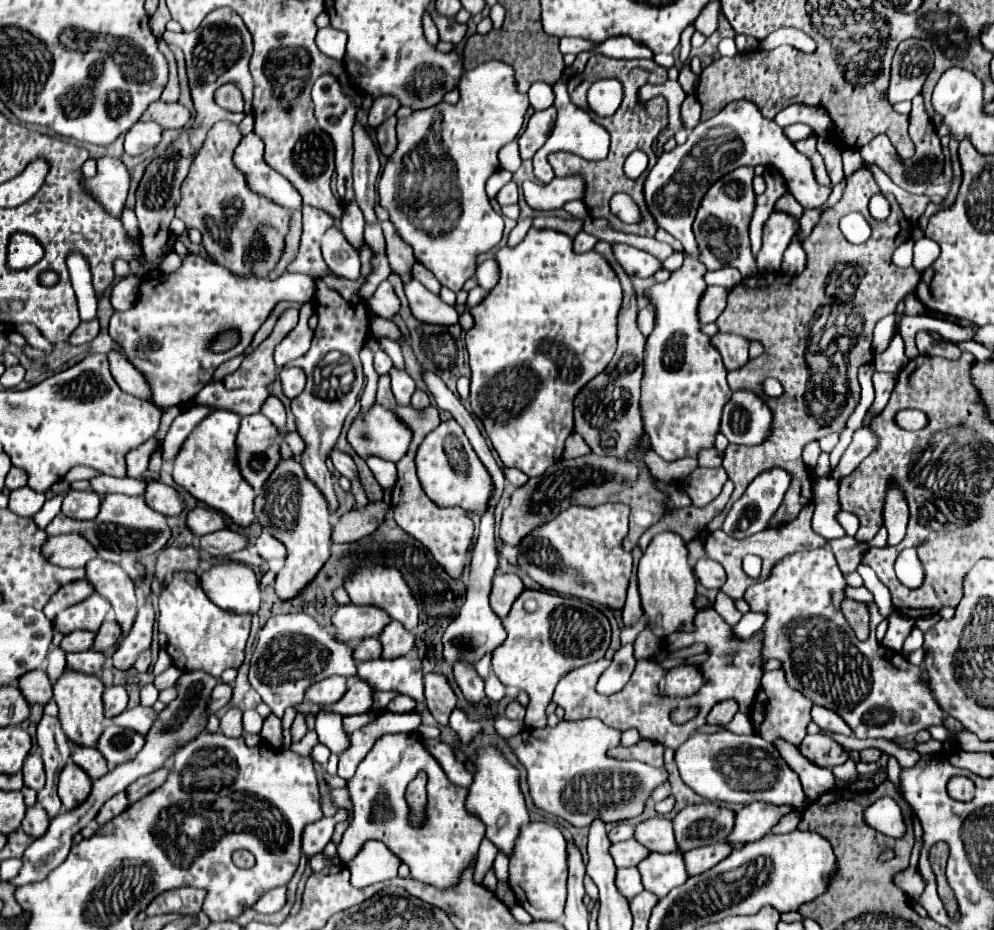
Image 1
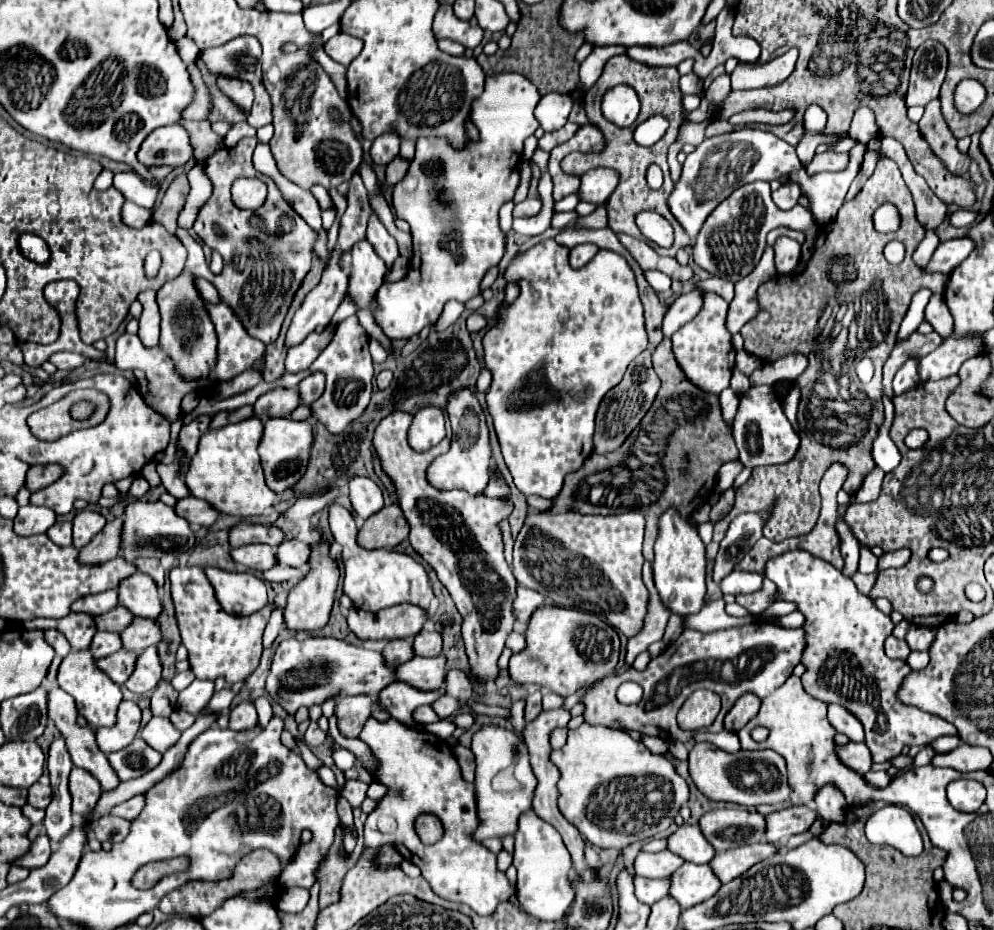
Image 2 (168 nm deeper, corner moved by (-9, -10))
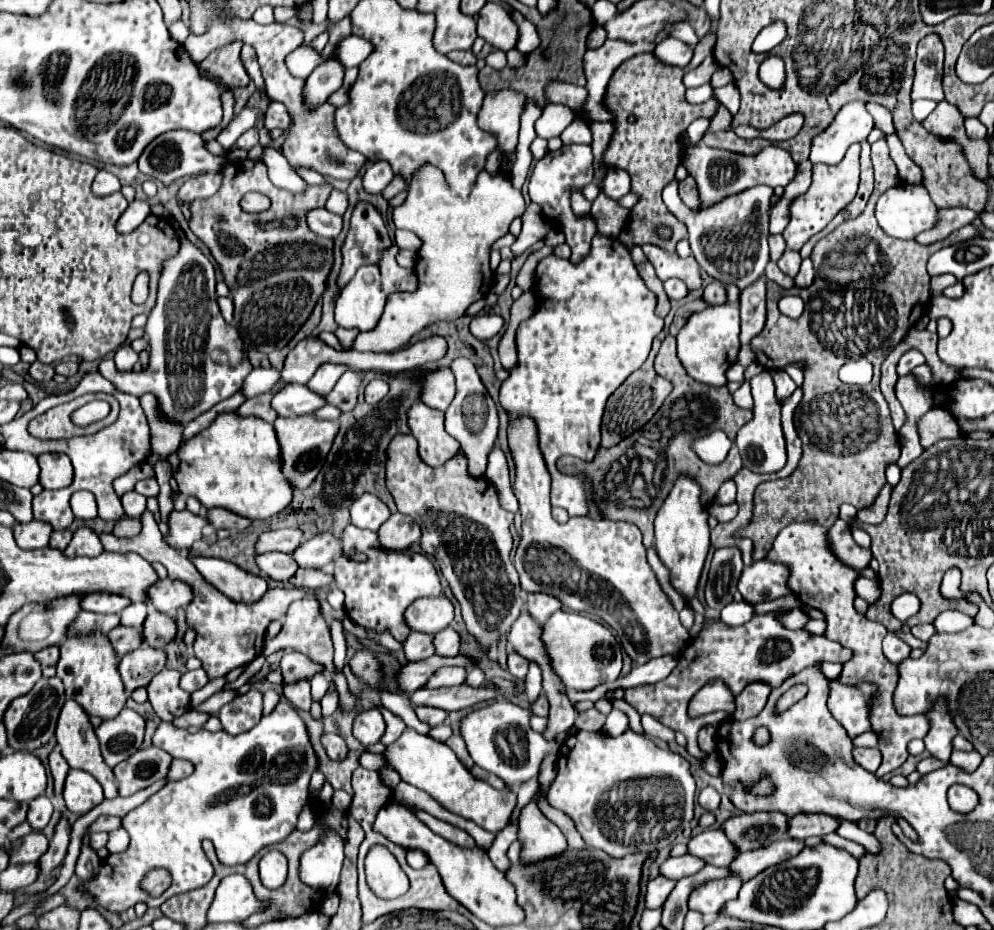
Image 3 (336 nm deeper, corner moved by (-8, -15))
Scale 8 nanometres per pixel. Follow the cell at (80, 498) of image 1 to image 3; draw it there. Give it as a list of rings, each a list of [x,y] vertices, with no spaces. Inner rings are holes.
[[[79,528],[73,534],[71,544],[65,548],[65,556],[73,558],[73,556],[89,556],[95,558],[103,552],[103,546],[99,542],[99,534],[91,528]]]

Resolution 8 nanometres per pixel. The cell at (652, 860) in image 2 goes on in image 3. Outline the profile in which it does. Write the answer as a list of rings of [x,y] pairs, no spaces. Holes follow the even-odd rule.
[[[685,854],[681,858],[669,858],[661,866],[663,876],[671,876],[671,880],[681,880],[683,876],[693,876],[705,866],[705,860],[699,860],[697,856]]]

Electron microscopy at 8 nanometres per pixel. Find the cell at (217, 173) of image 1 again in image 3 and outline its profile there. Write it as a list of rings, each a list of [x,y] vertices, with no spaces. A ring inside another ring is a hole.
[[[227,160],[223,188],[203,202],[189,204],[189,228],[209,246],[221,266],[235,302],[233,324],[249,348],[265,354],[285,348],[327,290],[327,278],[333,268],[333,240],[309,230],[307,212],[323,208],[331,190],[329,182],[307,186],[297,194],[279,190],[267,178],[267,166],[261,160]],[[245,192],[269,196],[271,208],[261,214],[245,214],[239,204]]]

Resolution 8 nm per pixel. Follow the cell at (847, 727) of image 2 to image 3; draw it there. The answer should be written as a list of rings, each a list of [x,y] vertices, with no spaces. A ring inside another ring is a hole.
[[[833,680],[829,686],[829,710],[851,738],[871,730],[871,702],[877,696],[875,684],[843,684]]]

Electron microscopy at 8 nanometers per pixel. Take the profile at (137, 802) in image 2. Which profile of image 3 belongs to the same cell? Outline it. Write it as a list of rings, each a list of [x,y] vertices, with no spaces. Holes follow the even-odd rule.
[[[99,816],[87,832],[111,832],[111,830],[117,830],[121,826],[121,820],[117,816]]]

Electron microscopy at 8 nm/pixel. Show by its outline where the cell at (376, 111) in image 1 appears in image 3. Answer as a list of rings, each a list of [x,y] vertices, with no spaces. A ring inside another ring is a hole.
[[[373,162],[363,174],[363,188],[369,194],[381,194],[391,180],[393,180],[391,166],[383,162]]]

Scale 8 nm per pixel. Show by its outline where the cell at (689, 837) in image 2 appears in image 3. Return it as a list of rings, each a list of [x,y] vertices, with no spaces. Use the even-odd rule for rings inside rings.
[[[711,828],[689,840],[689,854],[707,860],[711,866],[729,866],[739,850],[723,830]]]

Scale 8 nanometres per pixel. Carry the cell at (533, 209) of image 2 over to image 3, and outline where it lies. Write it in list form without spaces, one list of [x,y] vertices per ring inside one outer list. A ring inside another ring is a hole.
[[[529,204],[527,212],[523,214],[523,230],[521,230],[519,238],[515,240],[515,244],[511,246],[513,256],[521,256],[523,252],[527,252],[535,242],[543,240],[549,230],[551,230],[551,224],[547,220],[543,220],[539,206]]]

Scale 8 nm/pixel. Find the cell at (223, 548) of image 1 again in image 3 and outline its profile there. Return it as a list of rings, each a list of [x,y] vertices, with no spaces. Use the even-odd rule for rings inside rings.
[[[267,552],[257,556],[257,566],[261,568],[261,574],[277,580],[277,582],[287,582],[295,572],[297,572],[297,562],[293,560],[291,554],[285,552]]]

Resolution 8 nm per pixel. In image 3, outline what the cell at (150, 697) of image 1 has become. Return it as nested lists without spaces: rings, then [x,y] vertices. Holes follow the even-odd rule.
[[[163,670],[159,672],[151,684],[147,686],[149,692],[149,702],[155,710],[155,714],[163,720],[163,722],[171,722],[179,716],[183,716],[189,710],[189,700],[191,694],[185,692],[179,686],[181,680],[181,672],[179,670]]]

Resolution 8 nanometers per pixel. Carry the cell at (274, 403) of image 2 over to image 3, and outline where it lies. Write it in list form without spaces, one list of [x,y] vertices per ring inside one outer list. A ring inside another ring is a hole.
[[[287,384],[273,398],[273,408],[279,416],[303,416],[311,414],[327,404],[325,396],[311,392],[307,386]]]

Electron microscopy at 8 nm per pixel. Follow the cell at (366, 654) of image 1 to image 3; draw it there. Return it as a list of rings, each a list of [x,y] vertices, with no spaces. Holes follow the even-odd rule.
[[[411,632],[411,636],[403,642],[405,646],[405,656],[415,662],[415,660],[423,660],[435,654],[435,646],[433,646],[433,636],[427,636],[423,632]]]

